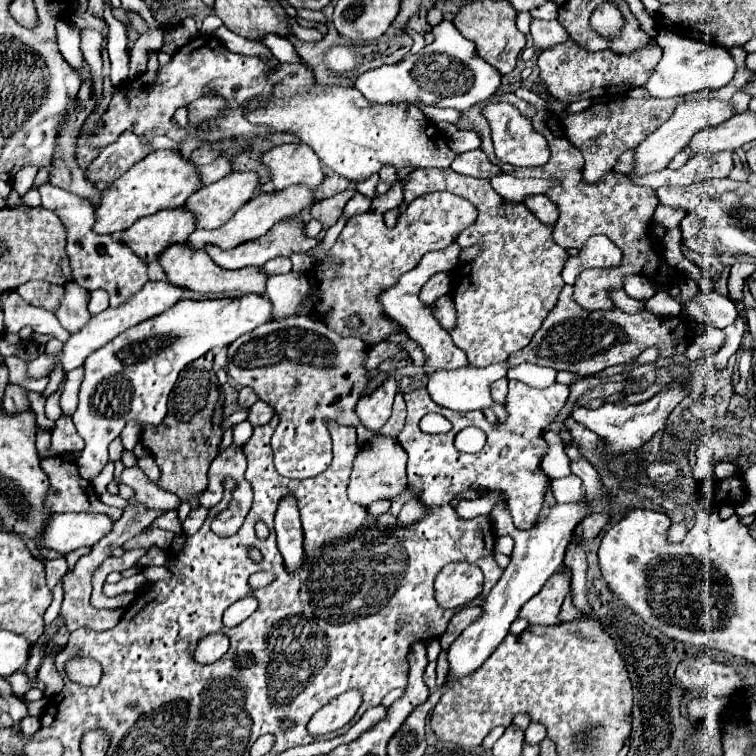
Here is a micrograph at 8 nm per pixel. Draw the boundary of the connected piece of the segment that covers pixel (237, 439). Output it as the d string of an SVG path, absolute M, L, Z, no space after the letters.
M239 422L233 426L233 444L237 448L243 448L243 444L251 438L253 434L253 426L249 422Z

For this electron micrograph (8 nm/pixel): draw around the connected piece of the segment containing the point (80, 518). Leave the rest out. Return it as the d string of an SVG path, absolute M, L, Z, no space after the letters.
M53 514L39 546L67 554L81 546L95 546L113 530L113 526L115 520L111 520L111 516L107 514Z

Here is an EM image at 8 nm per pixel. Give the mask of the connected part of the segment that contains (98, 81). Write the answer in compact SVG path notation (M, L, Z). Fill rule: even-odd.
M89 28L81 30L81 52L91 66L91 73L94 78L93 98L96 101L96 106L102 99L103 58L101 58L101 46L103 46L103 42L105 42L105 38L101 32L89 30Z

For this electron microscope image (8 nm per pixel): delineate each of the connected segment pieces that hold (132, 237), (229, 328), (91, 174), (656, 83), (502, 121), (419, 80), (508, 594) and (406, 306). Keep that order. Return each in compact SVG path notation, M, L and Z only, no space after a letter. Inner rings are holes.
M187 208L161 210L137 220L125 230L121 242L125 242L143 262L151 262L169 244L185 242L195 228L195 212Z
M245 294L217 300L179 300L167 312L149 318L121 332L115 340L95 350L85 360L85 378L79 388L79 406L73 424L85 440L85 450L77 458L79 474L95 480L107 462L107 446L121 434L127 420L139 424L161 424L167 414L167 398L179 372L213 348L225 348L259 324L271 322L271 300L267 296Z
M123 132L115 144L103 148L99 156L87 166L85 176L89 182L115 182L123 172L131 168L131 164L143 160L151 150L151 146L143 146L135 132Z
M659 24L657 44L663 48L663 58L657 64L653 76L643 86L649 90L655 98L675 98L675 96L687 96L701 90L719 90L721 86L729 84L735 76L737 64L729 56L725 48L715 48L715 44L703 44L703 40L687 40L687 36L679 36L679 32L663 32L663 26Z
M487 104L483 108L483 116L491 124L491 134L493 134L493 144L495 144L495 156L501 162L513 164L516 167L535 167L548 162L550 150L545 142L545 138L533 130L531 122L523 118L515 106L511 104Z
M447 20L431 28L435 40L421 52L403 58L401 62L381 66L357 78L355 88L373 104L411 104L411 106L437 106L455 108L465 112L475 104L487 102L501 86L501 74L475 56L475 44Z
M581 500L577 504L557 504L545 514L545 518L541 518L537 522L535 528L523 532L523 530L515 528L509 509L505 504L499 503L494 506L489 516L493 522L495 534L496 536L498 533L509 534L515 540L515 548L511 554L511 562L505 568L501 580L489 592L489 596L485 598L485 602L481 606L483 616L469 628L465 628L461 632L461 636L447 650L447 664L449 664L449 672L445 676L447 682L455 682L455 680L463 680L465 676L471 676L495 652L495 648L507 636L511 622L517 618L519 608L541 590L541 586L547 582L547 578L553 572L559 570L559 566L563 564L565 548L573 536L573 530L587 514L589 514L589 506L585 504L585 500Z
M453 242L443 250L428 252L423 256L423 260L419 262L417 268L403 274L399 278L399 282L393 288L385 290L379 298L387 316L397 320L401 324L401 328L409 334L409 338L419 342L419 346L423 348L423 354L427 356L425 374L431 374L435 370L453 370L453 368L467 366L466 354L460 348L455 347L450 335L443 331L439 320L435 320L435 316L431 316L431 306L427 306L419 300L419 290L430 279L432 273L435 273L435 269L453 269L458 266L460 251L461 247Z

